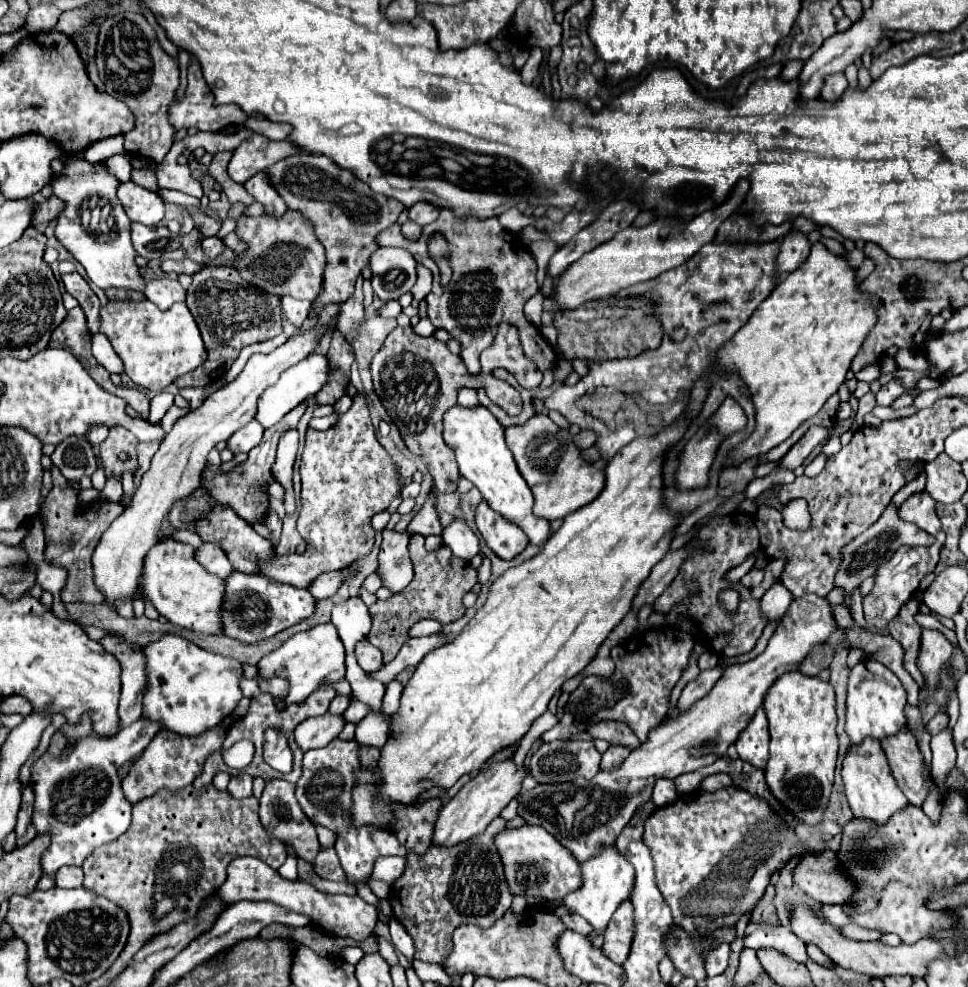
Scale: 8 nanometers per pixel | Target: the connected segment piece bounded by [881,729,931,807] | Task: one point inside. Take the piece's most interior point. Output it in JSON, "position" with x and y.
{"position":[914,777]}

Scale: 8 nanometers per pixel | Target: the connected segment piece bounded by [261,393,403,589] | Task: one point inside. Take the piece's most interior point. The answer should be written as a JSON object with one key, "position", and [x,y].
{"position":[347,477]}

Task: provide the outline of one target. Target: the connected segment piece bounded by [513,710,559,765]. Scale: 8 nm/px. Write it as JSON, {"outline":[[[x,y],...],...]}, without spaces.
{"outline":[[[549,710],[538,717],[533,722],[533,725],[530,727],[523,739],[521,739],[517,753],[513,755],[513,761],[515,761],[517,765],[523,765],[523,763],[525,763],[525,757],[527,757],[527,754],[531,750],[534,742],[540,738],[544,732],[553,728],[558,722],[559,719],[557,716],[551,713]]]}

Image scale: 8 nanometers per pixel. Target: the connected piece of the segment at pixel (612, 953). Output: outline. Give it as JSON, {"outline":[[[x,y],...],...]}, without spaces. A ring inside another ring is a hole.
{"outline":[[[623,901],[607,925],[605,943],[603,943],[603,953],[613,963],[623,965],[625,959],[629,957],[629,949],[631,949],[633,935],[635,935],[633,923],[635,923],[633,921],[633,905],[631,905],[631,901]]]}

